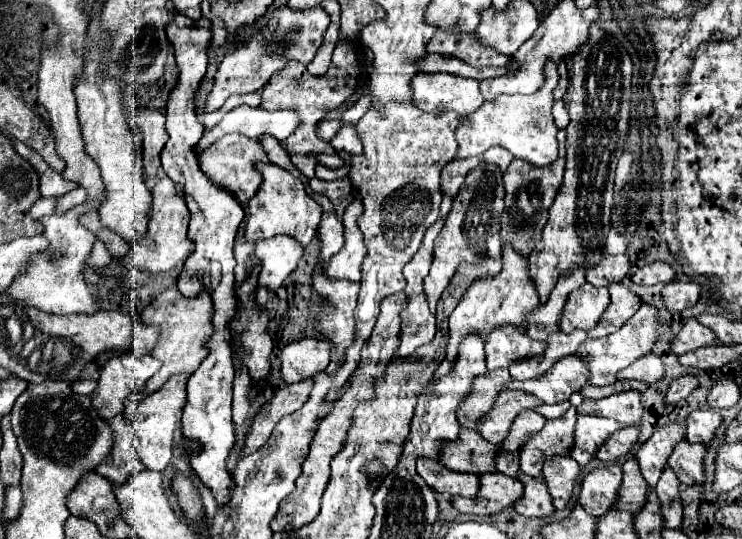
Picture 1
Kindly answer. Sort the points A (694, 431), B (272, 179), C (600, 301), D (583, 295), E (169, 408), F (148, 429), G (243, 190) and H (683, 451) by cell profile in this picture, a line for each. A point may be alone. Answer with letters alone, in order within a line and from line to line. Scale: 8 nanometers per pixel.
A
B
C D
E F
G
H

